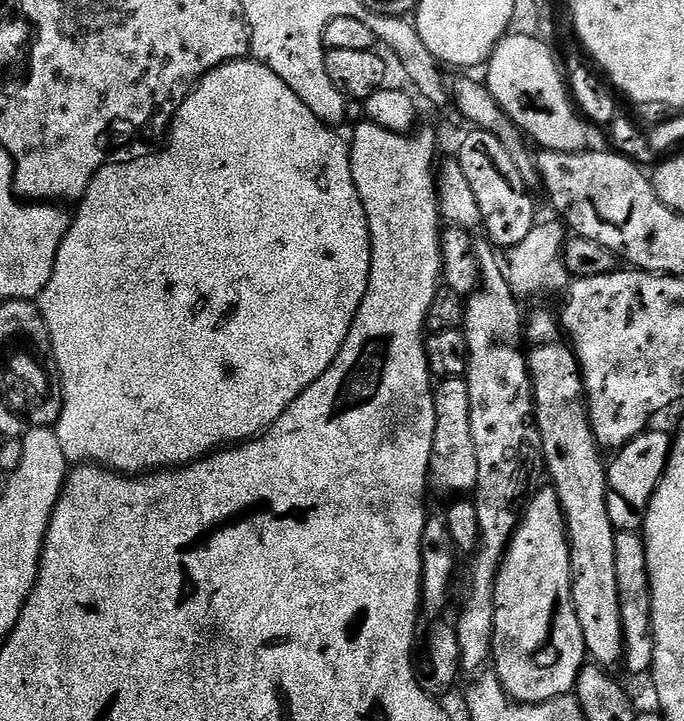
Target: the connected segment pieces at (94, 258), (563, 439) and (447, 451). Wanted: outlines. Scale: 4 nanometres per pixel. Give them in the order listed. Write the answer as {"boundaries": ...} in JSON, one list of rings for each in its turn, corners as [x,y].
{"boundaries":[[[[251,58],[231,60],[206,73],[180,103],[167,133],[168,149],[153,164],[135,168],[132,164],[108,162],[98,169],[84,199],[79,201],[80,213],[75,213],[64,235],[54,262],[54,274],[50,274],[50,282],[46,282],[38,298],[50,334],[52,357],[60,374],[62,406],[54,431],[69,465],[93,463],[139,477],[191,464],[221,446],[235,446],[263,434],[310,385],[326,374],[350,334],[358,306],[362,306],[372,257],[366,210],[354,186],[349,145],[340,134],[314,118],[310,106],[274,70]]],[[[567,343],[564,344],[540,344],[537,346],[533,352],[529,351],[527,353],[528,358],[528,371],[532,375],[532,394],[534,397],[534,428],[535,431],[538,433],[538,448],[540,444],[540,448],[544,451],[544,464],[548,467],[548,472],[552,475],[552,480],[550,480],[551,487],[555,488],[556,493],[558,494],[558,498],[560,499],[560,505],[562,506],[562,510],[564,511],[564,521],[568,523],[568,545],[570,546],[570,558],[572,559],[572,597],[574,598],[574,610],[578,614],[578,626],[582,626],[582,634],[584,635],[584,650],[585,653],[595,663],[599,664],[601,668],[605,670],[612,670],[615,669],[615,664],[618,665],[624,659],[624,627],[622,626],[622,606],[620,605],[620,591],[618,590],[618,570],[616,569],[616,527],[610,522],[610,513],[606,510],[606,486],[608,485],[608,469],[606,467],[606,460],[603,460],[600,455],[602,455],[602,449],[599,444],[596,443],[596,435],[592,432],[592,421],[588,418],[588,410],[586,407],[586,393],[584,390],[584,378],[580,371],[580,362],[576,358],[575,352],[572,351],[571,347]]],[[[463,376],[440,380],[434,388],[434,446],[430,454],[428,479],[431,487],[456,498],[475,489],[478,482],[478,454],[474,454],[474,434],[470,434],[470,390]]]]}

